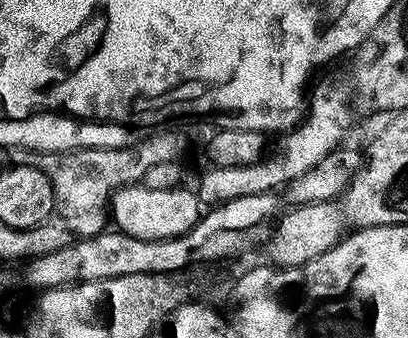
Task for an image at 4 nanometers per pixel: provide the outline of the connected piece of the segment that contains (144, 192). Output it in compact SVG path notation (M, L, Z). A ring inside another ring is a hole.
M144 184L123 186L112 195L110 204L114 225L127 235L138 239L171 239L183 235L195 227L203 215L202 201L194 189L183 190L182 185L173 188L149 188Z

